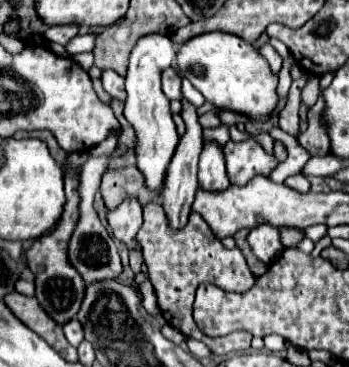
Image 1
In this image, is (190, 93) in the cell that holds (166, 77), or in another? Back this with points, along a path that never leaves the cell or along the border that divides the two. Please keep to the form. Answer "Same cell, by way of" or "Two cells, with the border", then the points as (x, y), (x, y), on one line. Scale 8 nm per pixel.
Two cells, with the border (177, 69), (177, 74), (178, 76), (180, 76), (182, 80), (182, 97)

